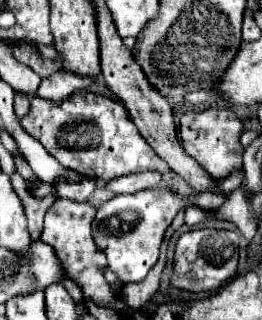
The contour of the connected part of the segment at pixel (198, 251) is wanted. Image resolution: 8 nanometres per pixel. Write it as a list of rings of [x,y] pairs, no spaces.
[[[193,229],[179,237],[171,283],[185,291],[215,291],[237,271],[239,263],[239,233],[227,229]]]

